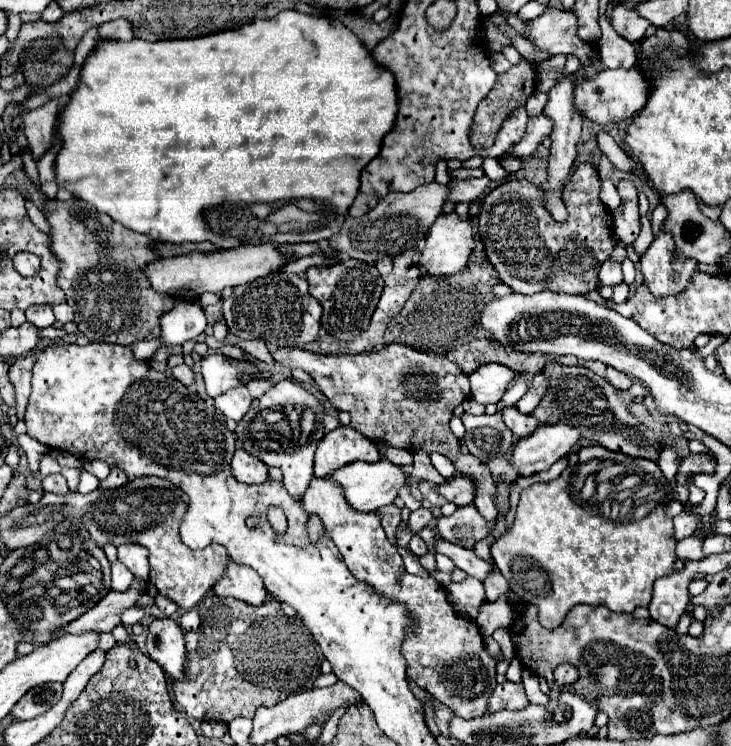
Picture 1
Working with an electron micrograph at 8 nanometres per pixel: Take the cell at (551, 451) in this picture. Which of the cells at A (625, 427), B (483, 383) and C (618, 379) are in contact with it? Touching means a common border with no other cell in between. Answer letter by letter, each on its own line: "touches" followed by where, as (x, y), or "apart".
A: touches (568, 422)
B: apart
C: apart

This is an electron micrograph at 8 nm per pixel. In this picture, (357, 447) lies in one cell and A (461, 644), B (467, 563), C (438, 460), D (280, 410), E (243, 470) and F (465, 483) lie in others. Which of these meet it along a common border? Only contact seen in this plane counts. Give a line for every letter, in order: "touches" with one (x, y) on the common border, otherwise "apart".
A: touches (321, 477)
B: apart
C: apart
D: touches (314, 455)
E: apart
F: apart

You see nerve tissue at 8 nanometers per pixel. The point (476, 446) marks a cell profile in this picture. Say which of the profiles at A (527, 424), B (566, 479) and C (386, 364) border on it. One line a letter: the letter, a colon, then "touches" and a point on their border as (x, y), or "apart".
A: touches (507, 426)
B: apart
C: touches (476, 457)

